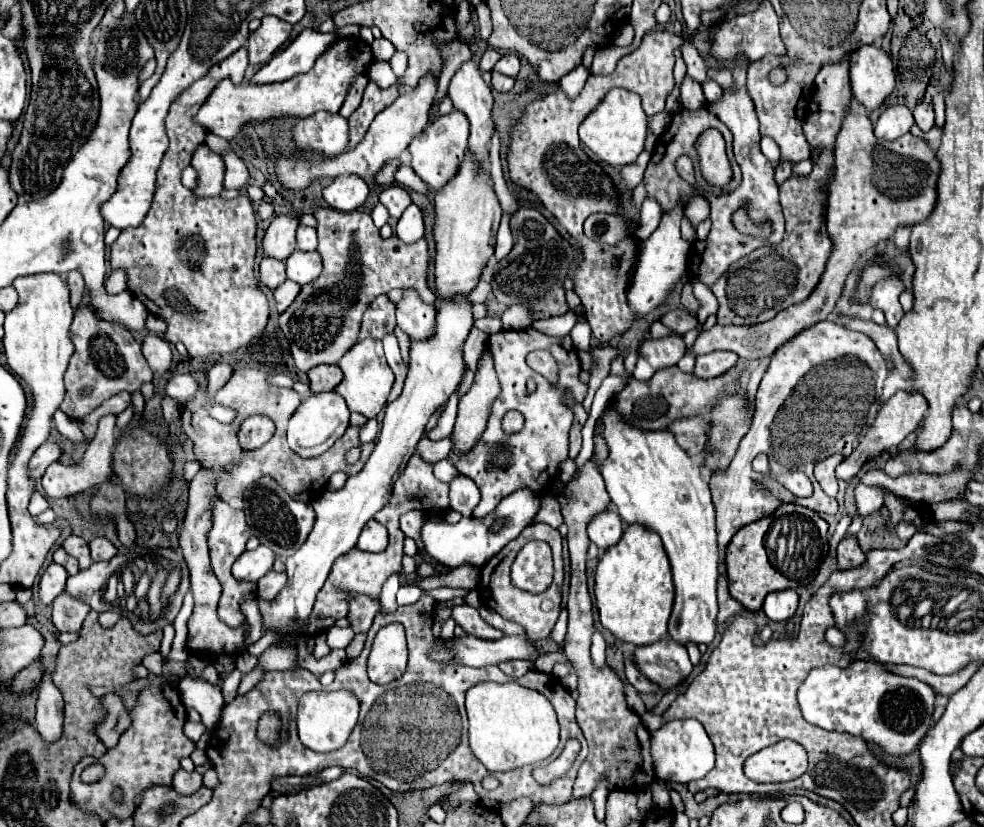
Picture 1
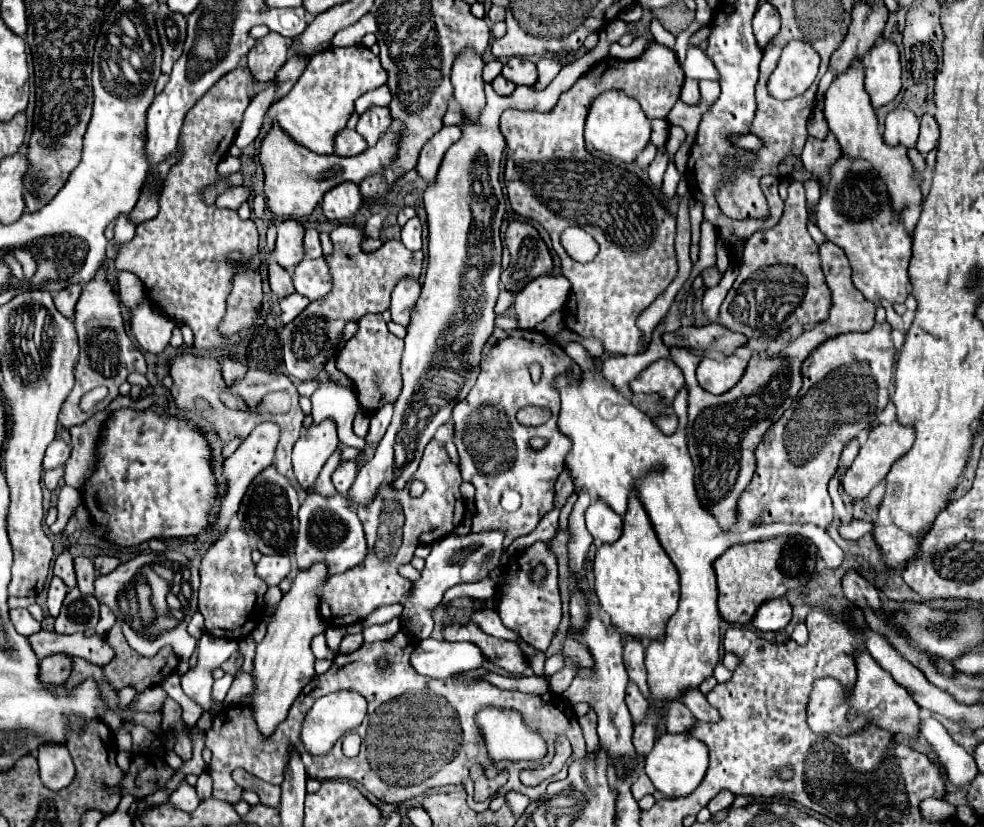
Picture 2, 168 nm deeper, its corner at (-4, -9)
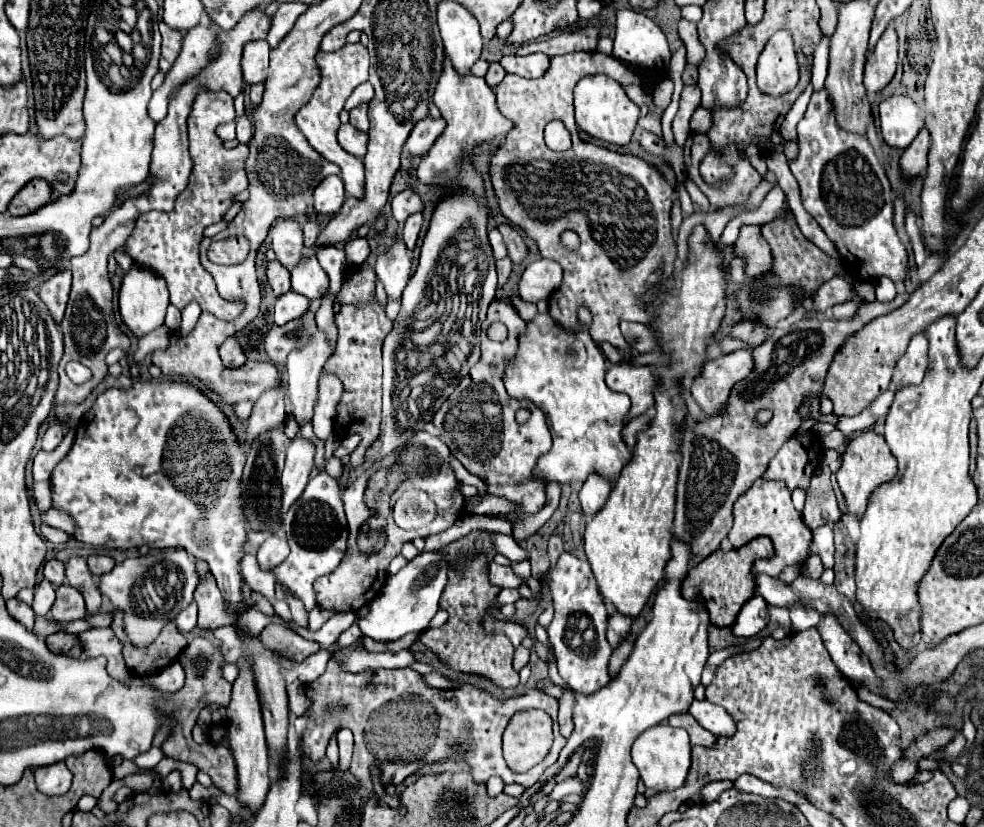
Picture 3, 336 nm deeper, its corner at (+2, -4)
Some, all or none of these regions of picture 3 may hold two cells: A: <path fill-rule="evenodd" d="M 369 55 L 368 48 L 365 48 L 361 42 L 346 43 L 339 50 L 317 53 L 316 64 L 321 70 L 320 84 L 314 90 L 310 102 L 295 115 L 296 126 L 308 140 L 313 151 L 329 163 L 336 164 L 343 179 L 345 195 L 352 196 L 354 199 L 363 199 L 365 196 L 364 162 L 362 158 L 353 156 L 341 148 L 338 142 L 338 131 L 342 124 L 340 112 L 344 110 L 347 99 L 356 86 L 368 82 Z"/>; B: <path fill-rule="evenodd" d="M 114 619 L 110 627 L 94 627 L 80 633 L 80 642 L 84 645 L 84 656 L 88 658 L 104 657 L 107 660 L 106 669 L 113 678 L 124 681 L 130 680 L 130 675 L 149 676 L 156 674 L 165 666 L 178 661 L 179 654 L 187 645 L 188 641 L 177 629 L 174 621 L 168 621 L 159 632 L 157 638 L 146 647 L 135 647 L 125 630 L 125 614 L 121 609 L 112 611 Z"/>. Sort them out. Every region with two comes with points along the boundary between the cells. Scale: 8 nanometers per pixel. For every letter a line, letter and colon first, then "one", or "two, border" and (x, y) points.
A: one
B: two, border (110, 626), (114, 635), (122, 643), (122, 658), (130, 674)

